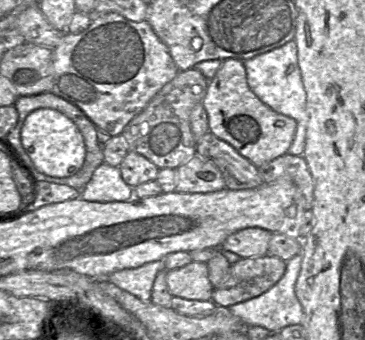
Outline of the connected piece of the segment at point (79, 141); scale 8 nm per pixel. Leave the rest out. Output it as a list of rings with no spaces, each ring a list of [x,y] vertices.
[[[41,108],[31,112],[21,129],[21,143],[34,167],[51,177],[74,175],[85,160],[86,147],[81,132],[71,119],[55,109]]]

